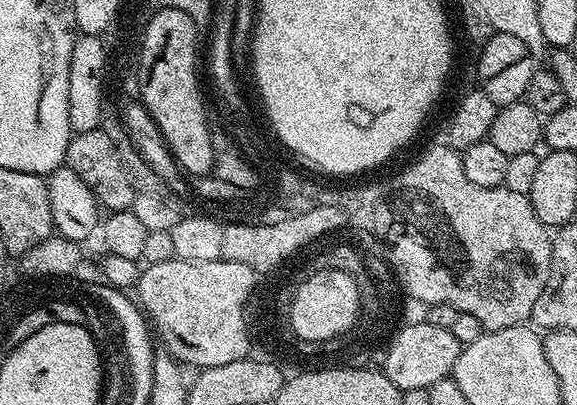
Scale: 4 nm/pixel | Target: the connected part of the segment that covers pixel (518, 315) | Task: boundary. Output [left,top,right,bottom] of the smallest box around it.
[372,143,552,331]

